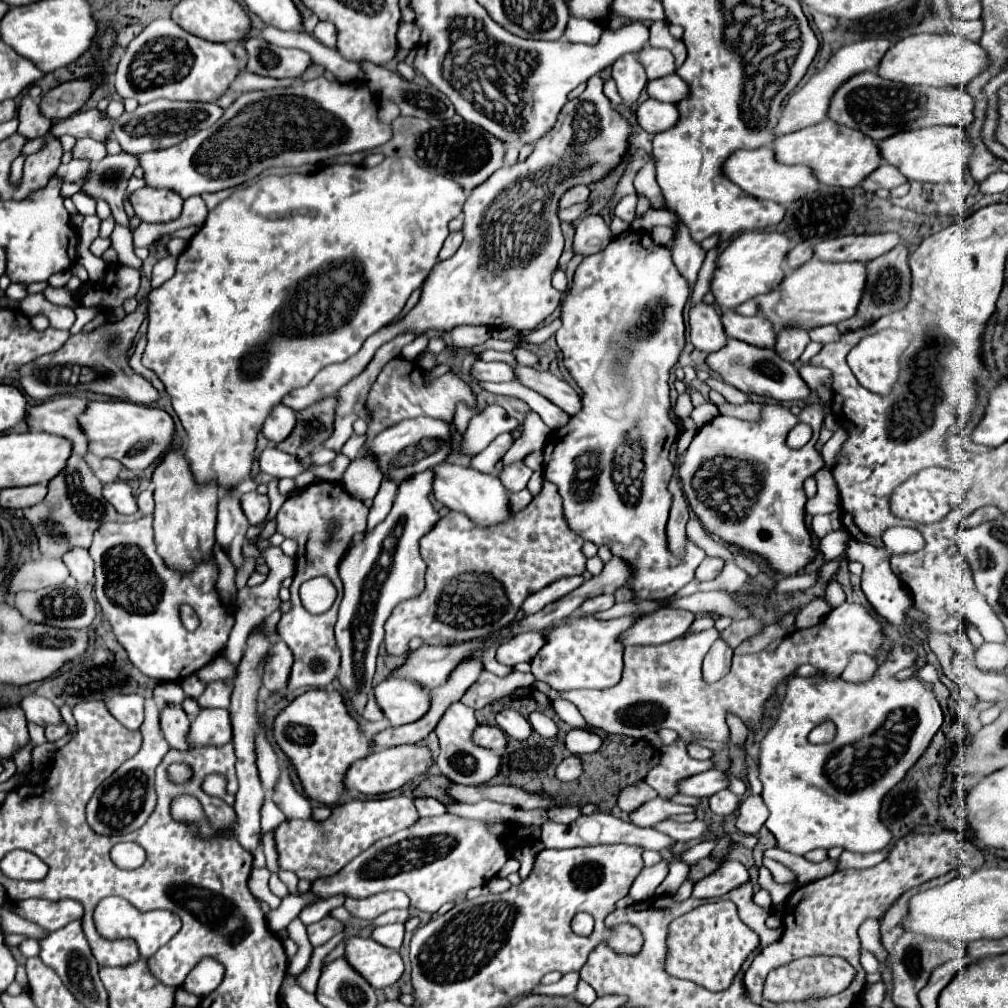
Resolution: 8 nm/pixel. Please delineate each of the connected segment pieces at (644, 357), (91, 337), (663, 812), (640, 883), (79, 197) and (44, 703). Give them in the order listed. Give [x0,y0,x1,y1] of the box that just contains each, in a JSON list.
[[544,232,706,600],[16,310,158,406],[630,796,692,826],[630,860,668,902],[72,190,96,216],[20,694,62,726]]

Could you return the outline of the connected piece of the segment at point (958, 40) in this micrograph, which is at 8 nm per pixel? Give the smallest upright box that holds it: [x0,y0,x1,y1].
[876,34,988,88]

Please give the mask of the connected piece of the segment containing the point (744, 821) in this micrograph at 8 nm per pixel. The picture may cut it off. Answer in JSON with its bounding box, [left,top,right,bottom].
[736,796,768,834]

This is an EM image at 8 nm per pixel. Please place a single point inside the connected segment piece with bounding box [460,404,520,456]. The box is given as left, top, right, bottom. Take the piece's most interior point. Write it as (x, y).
(484, 427)

